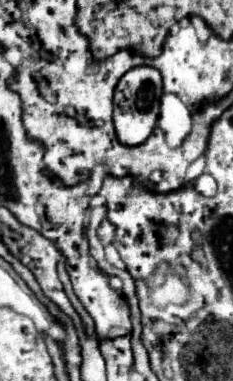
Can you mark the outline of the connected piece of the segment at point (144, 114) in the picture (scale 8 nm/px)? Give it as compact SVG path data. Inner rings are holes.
M140 65L122 75L122 79L114 89L114 127L122 143L138 145L148 139L160 113L160 95L162 95L162 77L158 69Z

